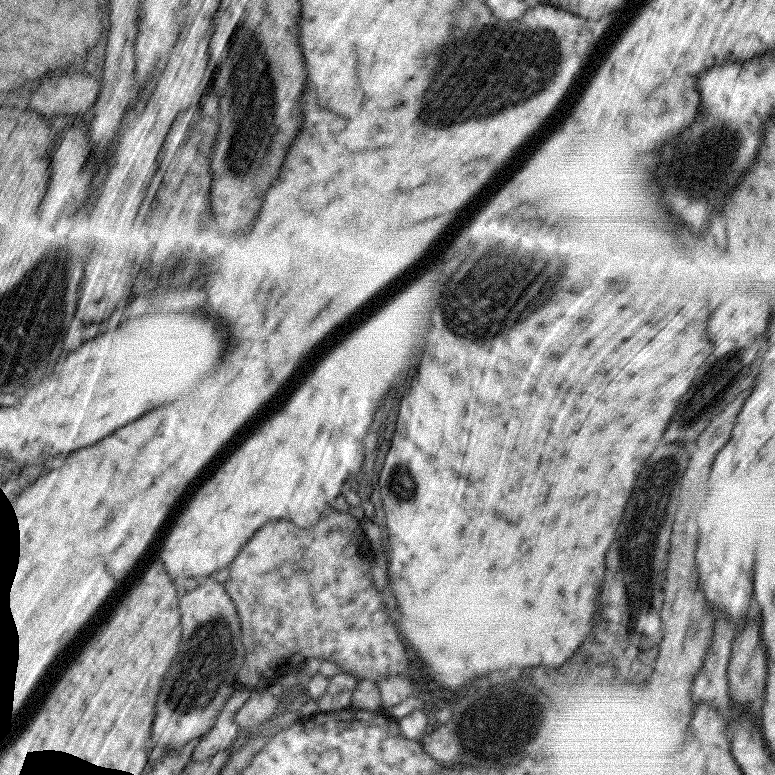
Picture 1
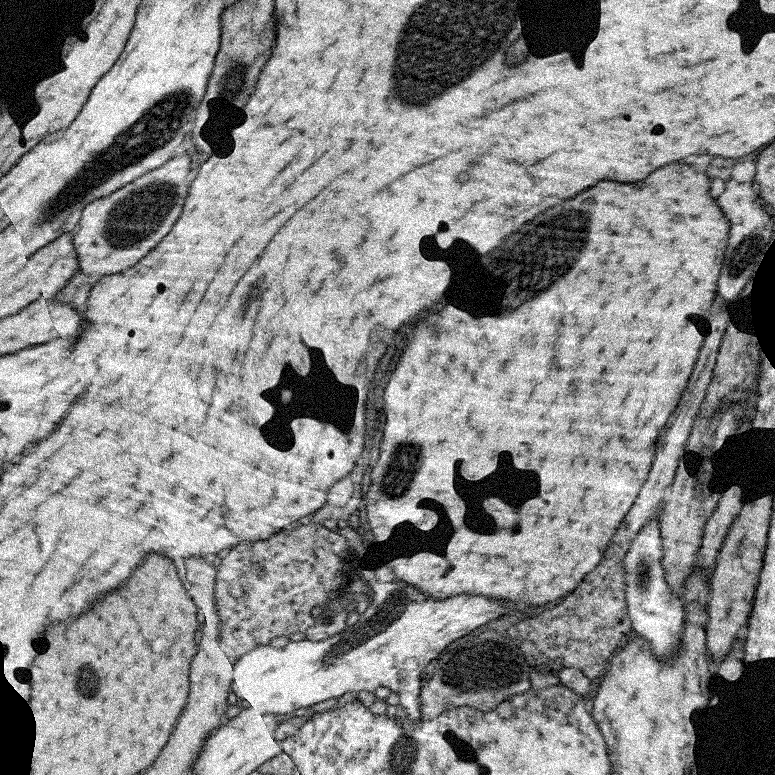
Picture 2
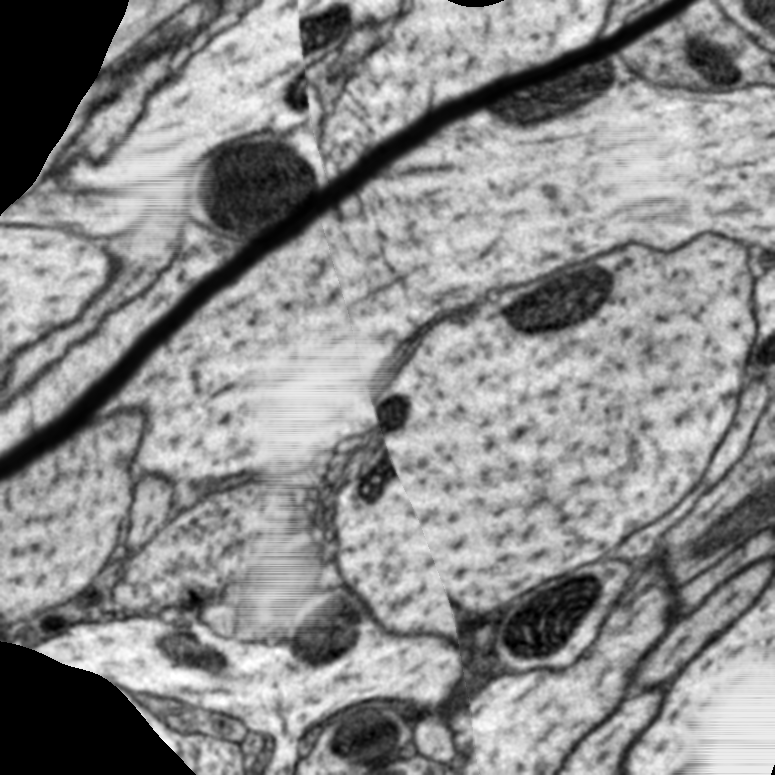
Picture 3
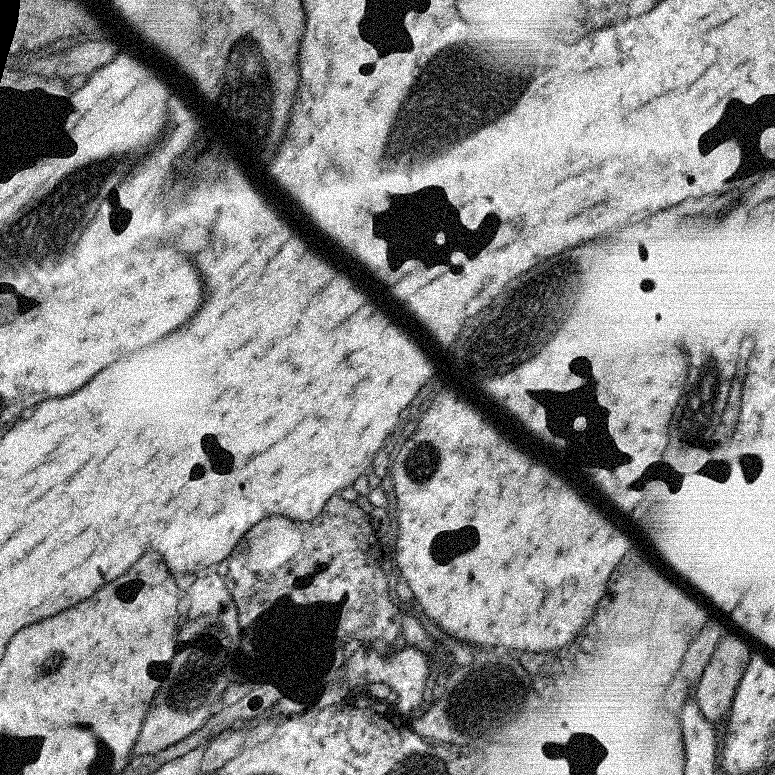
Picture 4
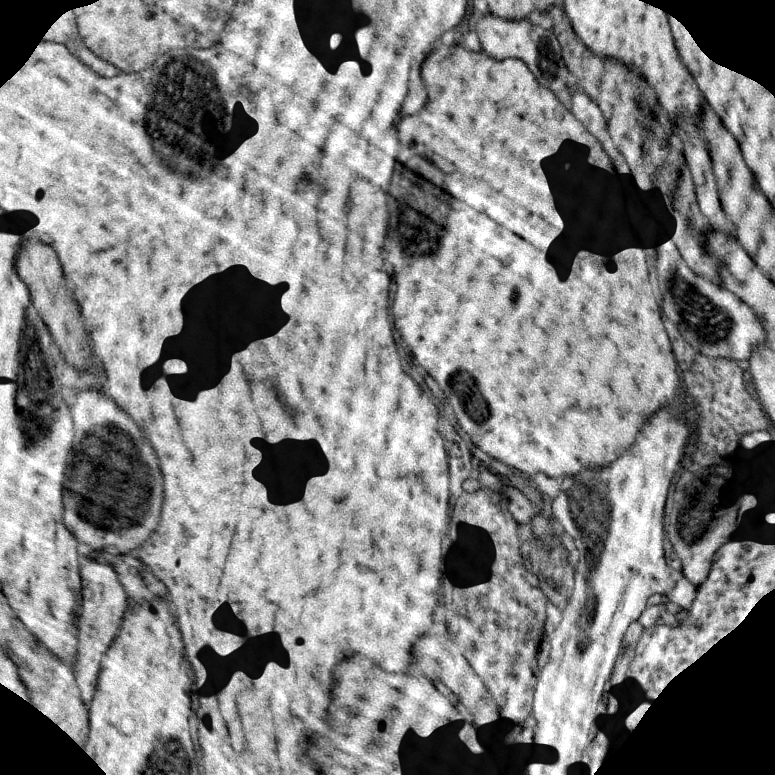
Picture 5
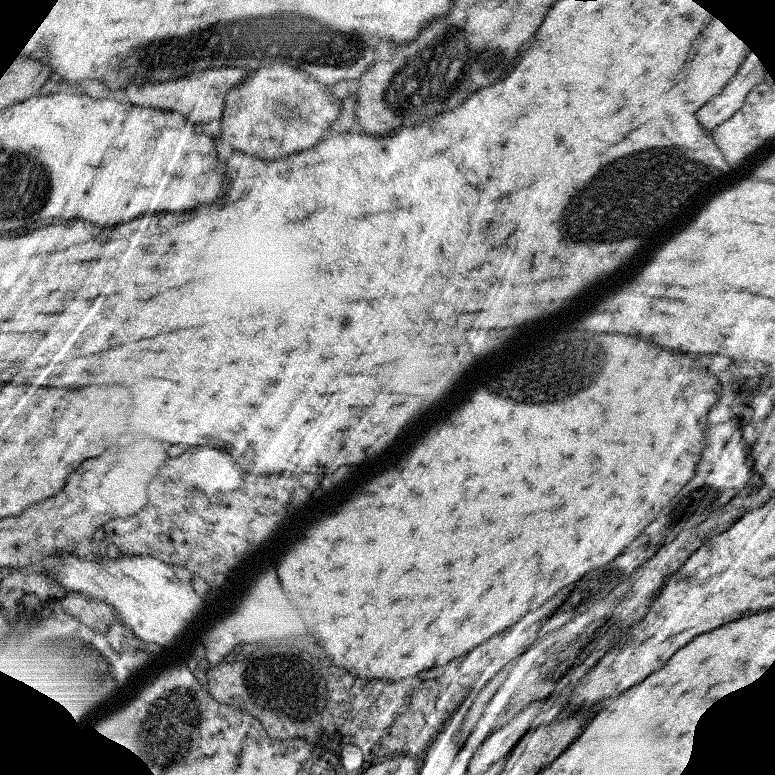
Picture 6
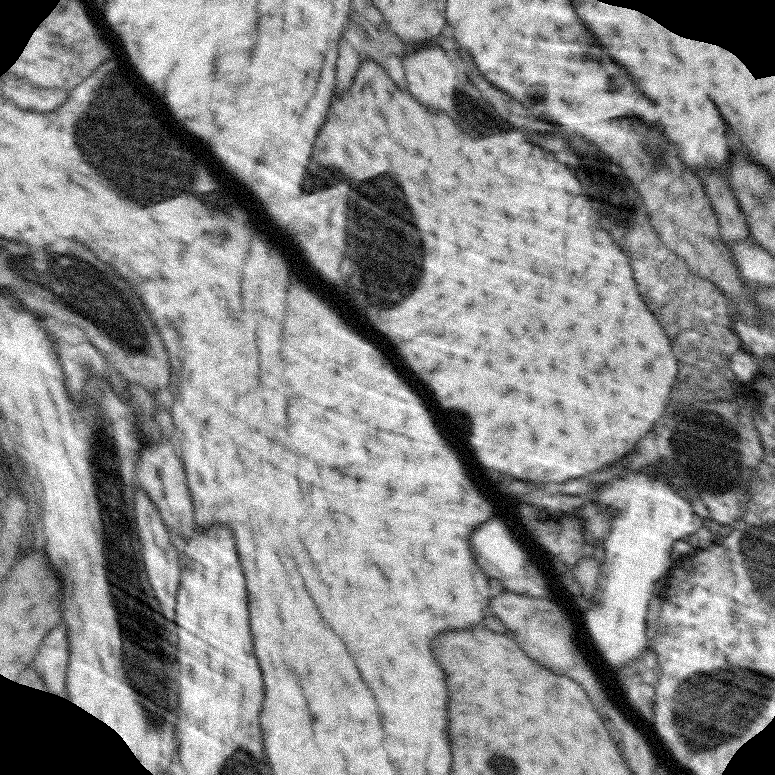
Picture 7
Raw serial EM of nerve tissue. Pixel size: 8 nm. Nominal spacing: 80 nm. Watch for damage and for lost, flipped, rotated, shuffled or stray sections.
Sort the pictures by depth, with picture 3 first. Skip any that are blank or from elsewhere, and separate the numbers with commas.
3, 5, 2, 6, 7, 4, 1

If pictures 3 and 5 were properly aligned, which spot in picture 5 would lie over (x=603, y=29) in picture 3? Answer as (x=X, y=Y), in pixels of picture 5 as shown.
(x=91, y=67)

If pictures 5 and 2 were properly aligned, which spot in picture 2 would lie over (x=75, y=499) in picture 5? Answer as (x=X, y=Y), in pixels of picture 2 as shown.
(x=108, y=204)

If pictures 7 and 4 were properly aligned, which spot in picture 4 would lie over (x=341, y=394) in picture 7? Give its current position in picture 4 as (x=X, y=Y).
(x=369, y=320)

